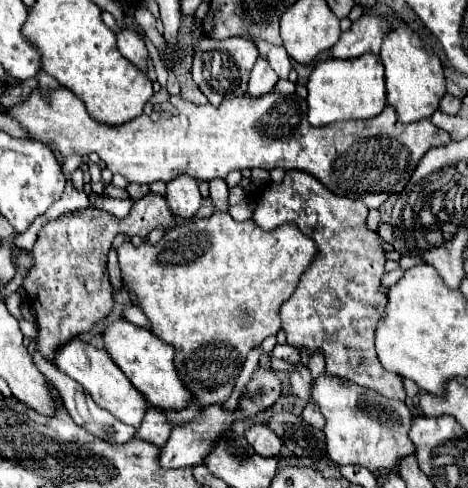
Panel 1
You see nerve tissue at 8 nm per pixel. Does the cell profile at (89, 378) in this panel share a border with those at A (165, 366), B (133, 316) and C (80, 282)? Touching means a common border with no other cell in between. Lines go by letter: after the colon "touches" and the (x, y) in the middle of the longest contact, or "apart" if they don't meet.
A: touches (125, 375)
B: apart
C: touches (62, 344)

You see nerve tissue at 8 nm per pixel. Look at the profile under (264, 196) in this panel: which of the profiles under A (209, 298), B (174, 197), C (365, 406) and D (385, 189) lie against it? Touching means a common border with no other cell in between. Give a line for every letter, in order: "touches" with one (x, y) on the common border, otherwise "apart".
A: touches (307, 265)
B: apart
C: touches (363, 387)
D: touches (328, 188)

